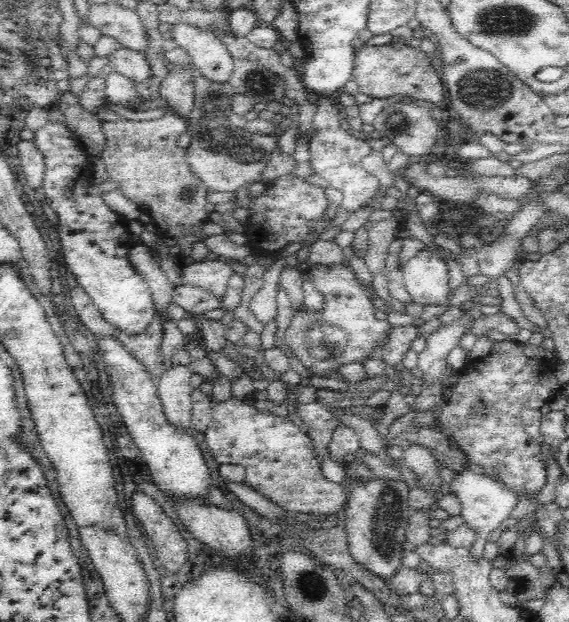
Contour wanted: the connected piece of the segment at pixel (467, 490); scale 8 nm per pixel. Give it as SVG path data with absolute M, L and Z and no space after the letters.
M459 469L455 473L455 477L451 479L449 491L453 494L459 505L461 506L461 514L463 521L475 534L475 541L471 546L471 554L480 556L483 554L485 546L490 542L491 533L495 533L506 519L513 515L513 510L516 507L517 498L513 496L513 492L489 478L475 473L473 469Z

